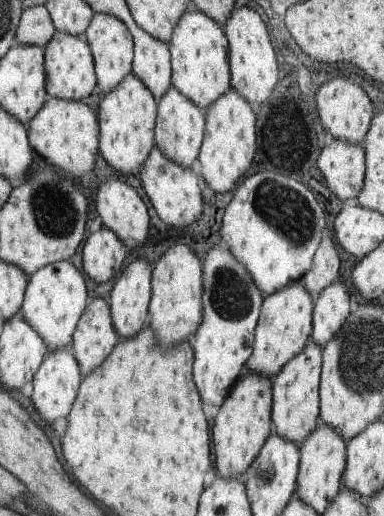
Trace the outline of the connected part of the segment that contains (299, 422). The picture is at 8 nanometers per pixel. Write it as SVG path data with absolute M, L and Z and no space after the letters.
M309 342L304 351L285 365L272 380L272 423L274 432L297 447L312 435L320 419L320 375L323 373L322 349Z

